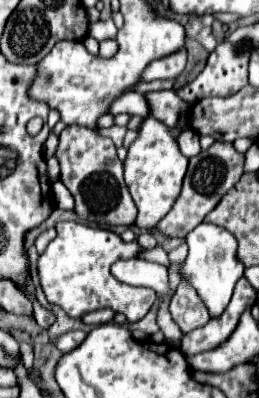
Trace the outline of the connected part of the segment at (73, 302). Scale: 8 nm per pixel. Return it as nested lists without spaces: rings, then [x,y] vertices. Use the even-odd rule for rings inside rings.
[[[56,222],[56,238],[38,258],[38,278],[50,304],[60,306],[68,316],[80,318],[84,312],[112,308],[126,314],[126,302],[152,302],[150,288],[136,288],[118,282],[110,274],[110,266],[122,258],[134,258],[142,250],[138,242],[122,242],[110,230],[92,228],[80,222]]]

